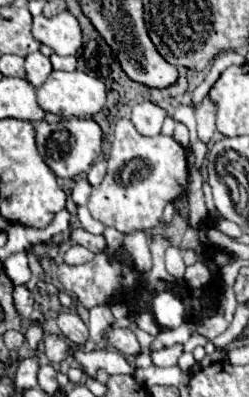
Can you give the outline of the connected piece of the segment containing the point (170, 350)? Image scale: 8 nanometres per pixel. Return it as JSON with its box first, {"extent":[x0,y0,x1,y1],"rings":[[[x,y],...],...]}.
{"extent":[151,343,183,367],"rings":[[[177,343],[173,347],[165,347],[161,351],[151,353],[151,359],[153,359],[153,365],[157,365],[157,367],[173,367],[181,353],[183,353],[183,345]]]}

